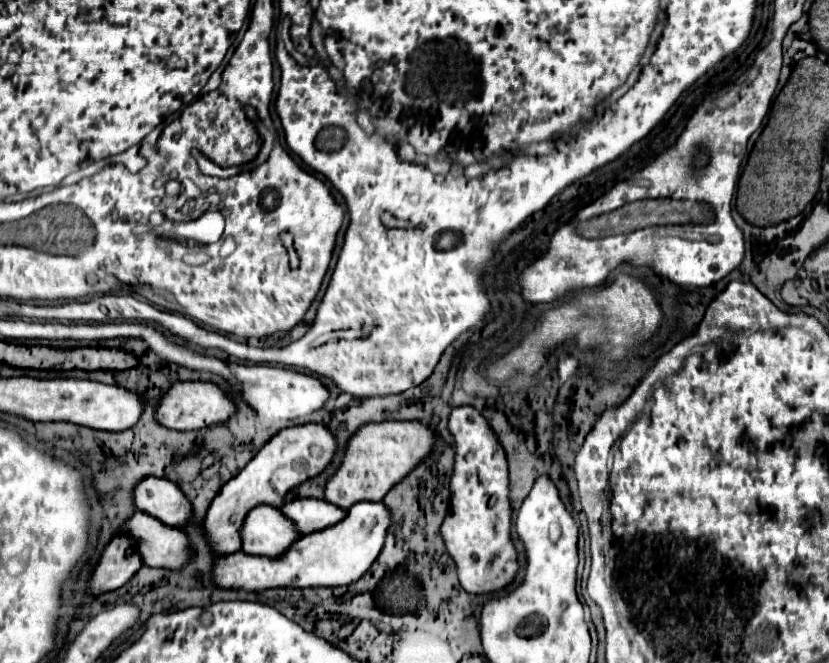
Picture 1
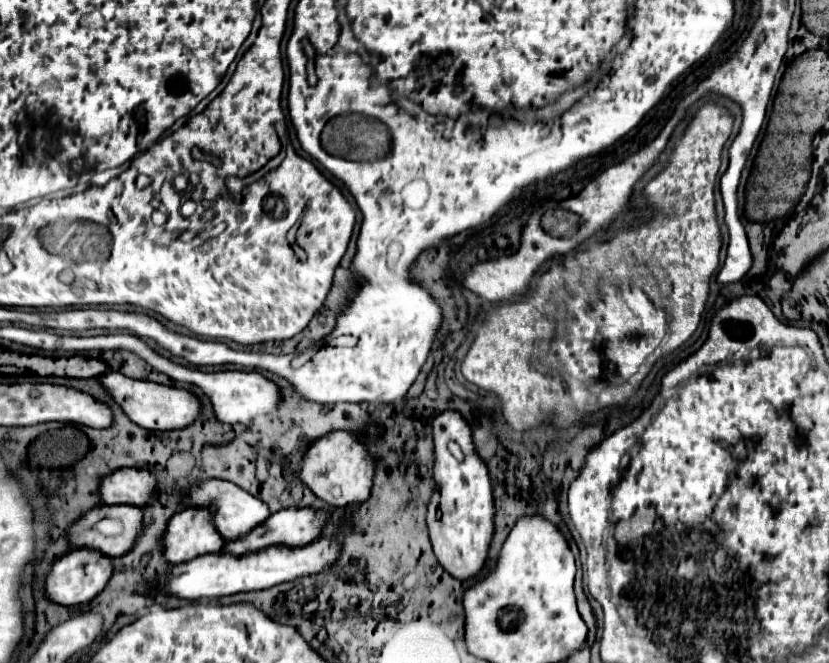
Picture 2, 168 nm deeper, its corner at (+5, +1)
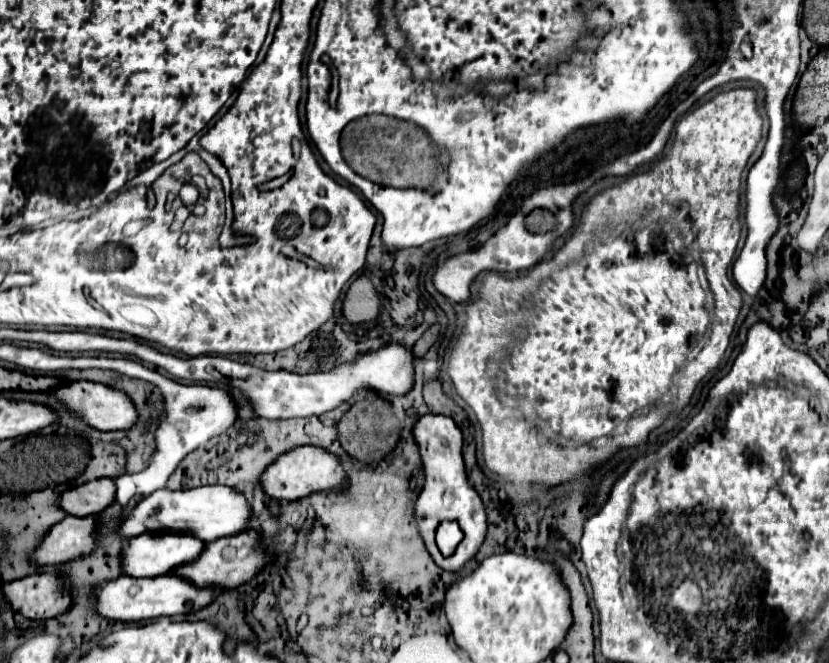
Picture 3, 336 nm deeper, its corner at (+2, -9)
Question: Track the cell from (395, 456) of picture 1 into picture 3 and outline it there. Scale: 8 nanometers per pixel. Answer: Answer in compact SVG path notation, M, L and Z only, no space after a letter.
M296 447L282 453L268 469L260 475L264 493L274 501L296 501L306 497L310 491L322 491L326 487L346 487L346 475L342 475L340 459L326 449L318 447Z

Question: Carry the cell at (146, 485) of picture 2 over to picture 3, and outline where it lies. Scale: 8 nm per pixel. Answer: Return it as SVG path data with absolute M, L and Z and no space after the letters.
M104 477L104 479L88 481L84 485L66 489L56 499L56 505L68 515L86 517L86 515L100 513L104 507L112 505L114 499L116 499L116 485L112 479Z

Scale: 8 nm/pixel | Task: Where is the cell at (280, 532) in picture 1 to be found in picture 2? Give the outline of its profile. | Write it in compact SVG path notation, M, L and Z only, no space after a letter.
M207 479L207 481L201 481L201 483L193 485L193 487L189 487L187 493L189 493L189 503L191 505L203 507L207 503L213 509L217 509L217 513L215 513L215 527L227 541L235 541L239 537L245 537L257 525L263 525L263 521L267 521L267 517L271 517L271 511L267 507L267 503L263 503L261 499L253 497L251 493L243 491L241 487L237 487L235 483L229 483L229 481Z

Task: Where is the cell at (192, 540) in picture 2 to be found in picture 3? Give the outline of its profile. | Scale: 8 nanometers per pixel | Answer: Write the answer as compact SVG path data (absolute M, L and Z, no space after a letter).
M146 533L138 535L134 539L128 539L122 553L122 571L130 577L158 577L170 573L174 567L180 567L182 563L188 563L198 557L198 551L202 551L204 543L198 543L192 535L166 535L166 533Z

